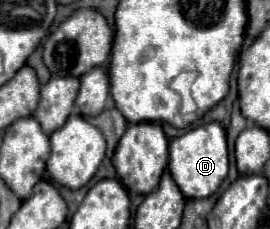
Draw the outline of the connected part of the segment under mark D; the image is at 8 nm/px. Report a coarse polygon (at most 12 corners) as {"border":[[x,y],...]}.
{"border":[[210,122],[170,142],[168,170],[186,198],[228,176],[226,132]]}

